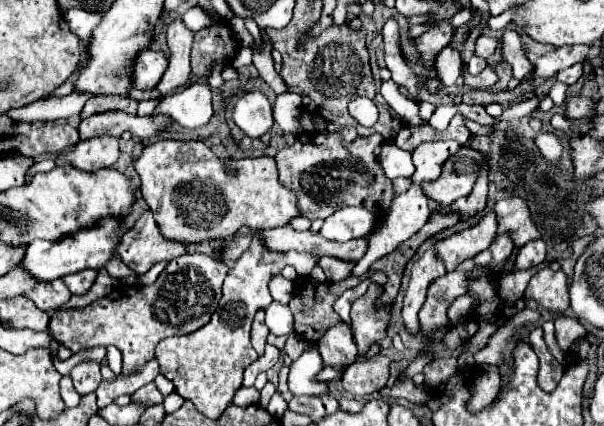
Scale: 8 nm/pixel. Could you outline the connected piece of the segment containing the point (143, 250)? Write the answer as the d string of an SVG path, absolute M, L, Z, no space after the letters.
M146 211L136 221L136 225L122 235L122 241L116 249L116 253L136 275L142 275L152 265L156 265L160 261L172 261L174 257L186 253L186 249L188 247L166 241L158 233L158 225L154 223L152 213Z

